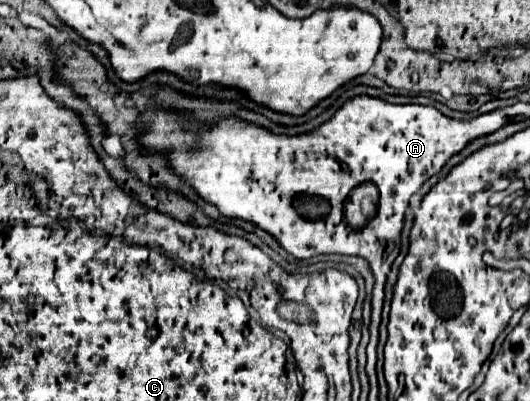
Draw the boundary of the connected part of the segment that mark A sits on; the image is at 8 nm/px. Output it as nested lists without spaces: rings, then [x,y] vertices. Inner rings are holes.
[[[356,96],[348,100],[330,122],[302,136],[278,136],[266,132],[264,128],[234,118],[222,118],[214,126],[190,126],[190,130],[184,130],[184,126],[178,122],[178,116],[180,114],[172,110],[146,110],[144,118],[148,122],[148,128],[140,136],[140,144],[148,152],[168,150],[166,158],[170,168],[188,182],[192,182],[198,194],[206,202],[218,206],[218,210],[224,216],[236,216],[254,222],[262,230],[270,232],[282,244],[282,248],[296,258],[312,258],[318,254],[346,254],[362,256],[368,262],[372,262],[370,268],[374,272],[376,284],[372,296],[368,356],[370,362],[376,362],[378,358],[374,356],[374,352],[380,340],[378,326],[382,322],[384,286],[390,274],[390,264],[400,254],[400,234],[404,226],[404,214],[410,204],[410,196],[428,178],[438,176],[444,164],[450,160],[450,156],[462,152],[474,140],[474,124],[470,124],[470,120],[458,120],[458,124],[442,124],[446,116],[432,106],[390,104],[386,100],[370,96]],[[362,182],[374,182],[378,186],[380,202],[376,216],[364,228],[356,230],[348,226],[348,222],[344,220],[344,202],[348,194]],[[298,196],[302,196],[302,202],[306,202],[306,212],[302,210],[302,214],[296,210]]]

